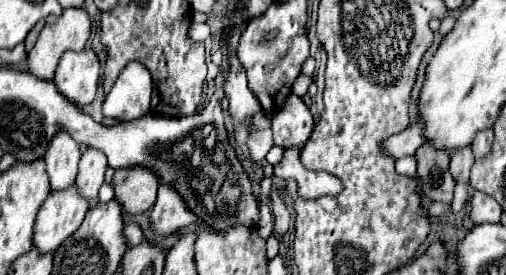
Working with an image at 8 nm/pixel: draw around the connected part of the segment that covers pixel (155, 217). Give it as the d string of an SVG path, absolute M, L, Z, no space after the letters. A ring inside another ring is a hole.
M160 183L158 187L158 199L152 209L150 223L162 235L170 235L194 223L206 227L204 222L186 207L186 203L182 203L182 197L178 195L178 191L174 191L174 187L170 187L168 183Z

